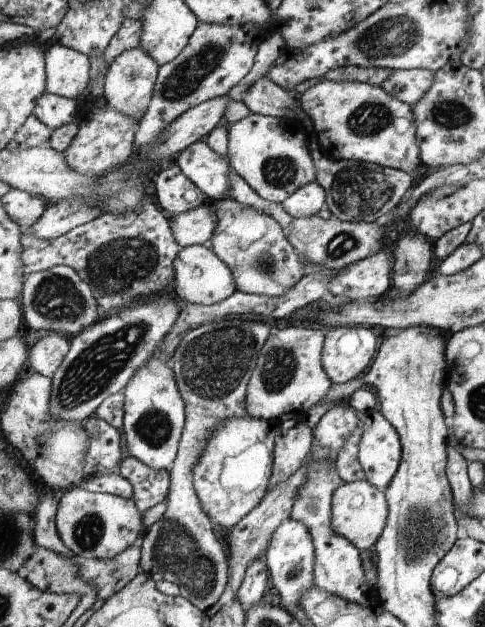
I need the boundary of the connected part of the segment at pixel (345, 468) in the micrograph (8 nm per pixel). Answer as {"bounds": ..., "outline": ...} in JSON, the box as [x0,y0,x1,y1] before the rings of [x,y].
{"bounds":[336,425,366,483],"outline":[[[358,425],[358,428],[350,434],[350,438],[346,438],[346,446],[340,450],[336,466],[338,466],[338,472],[340,472],[344,483],[366,479],[366,471],[359,460],[363,436],[363,427],[362,425]]]}

